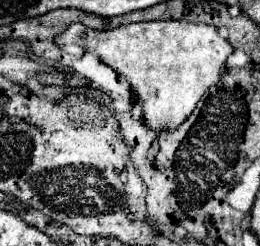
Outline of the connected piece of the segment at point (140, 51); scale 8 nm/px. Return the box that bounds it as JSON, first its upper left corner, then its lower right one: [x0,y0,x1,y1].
[56,21,232,129]

